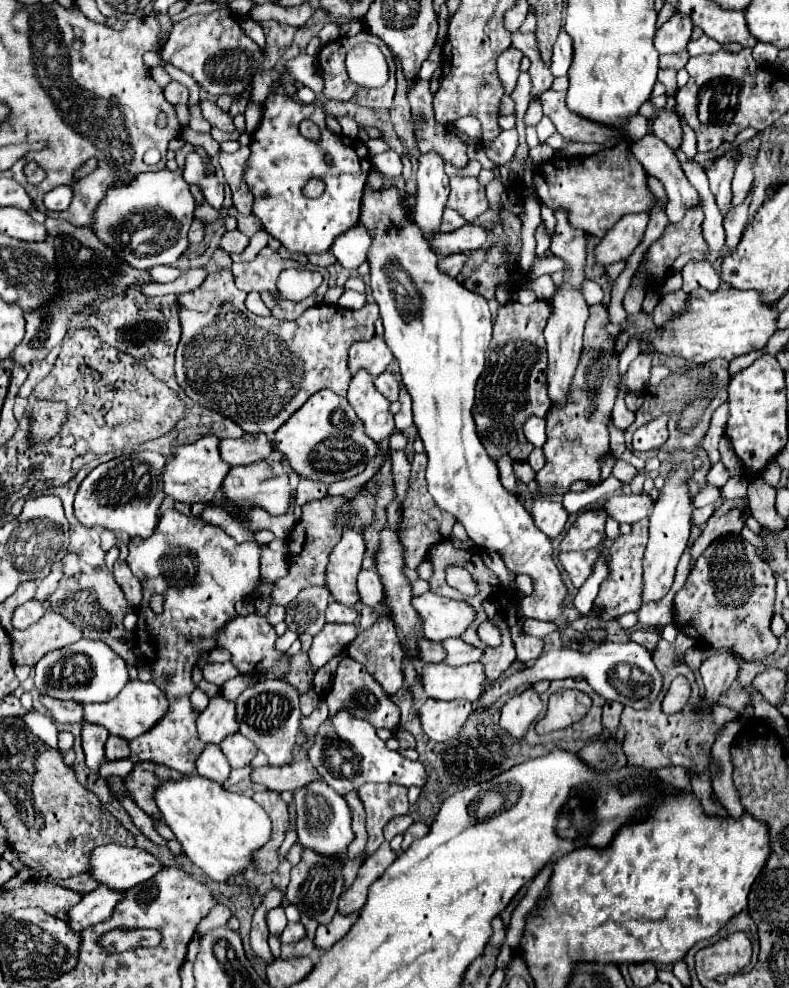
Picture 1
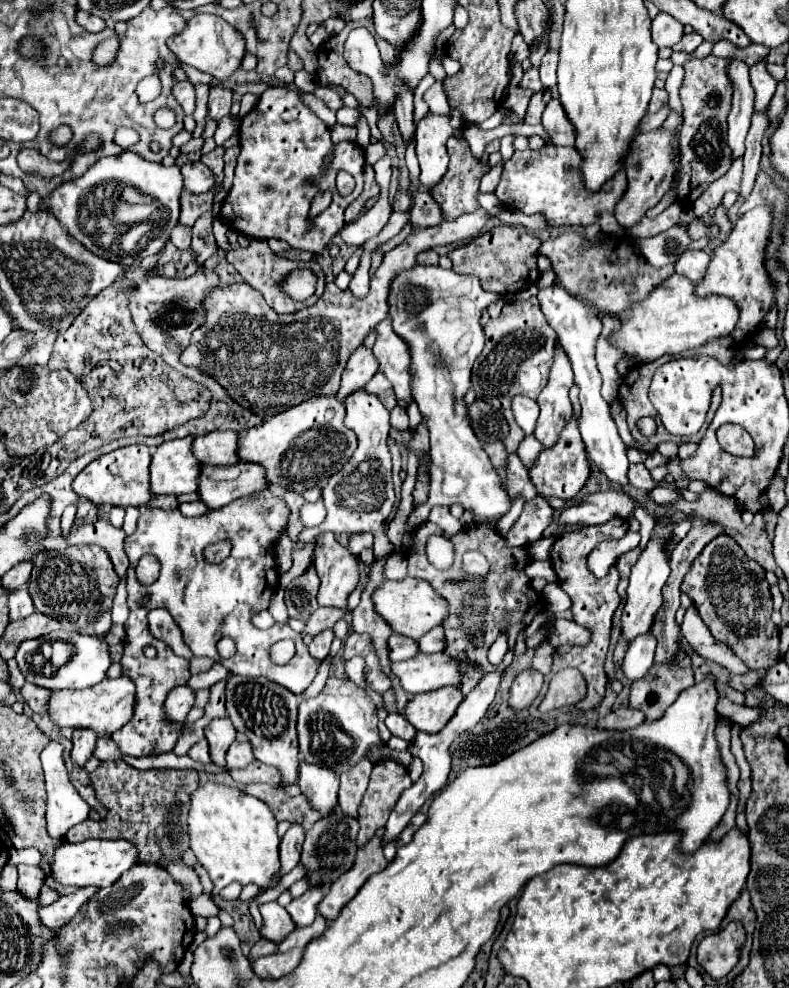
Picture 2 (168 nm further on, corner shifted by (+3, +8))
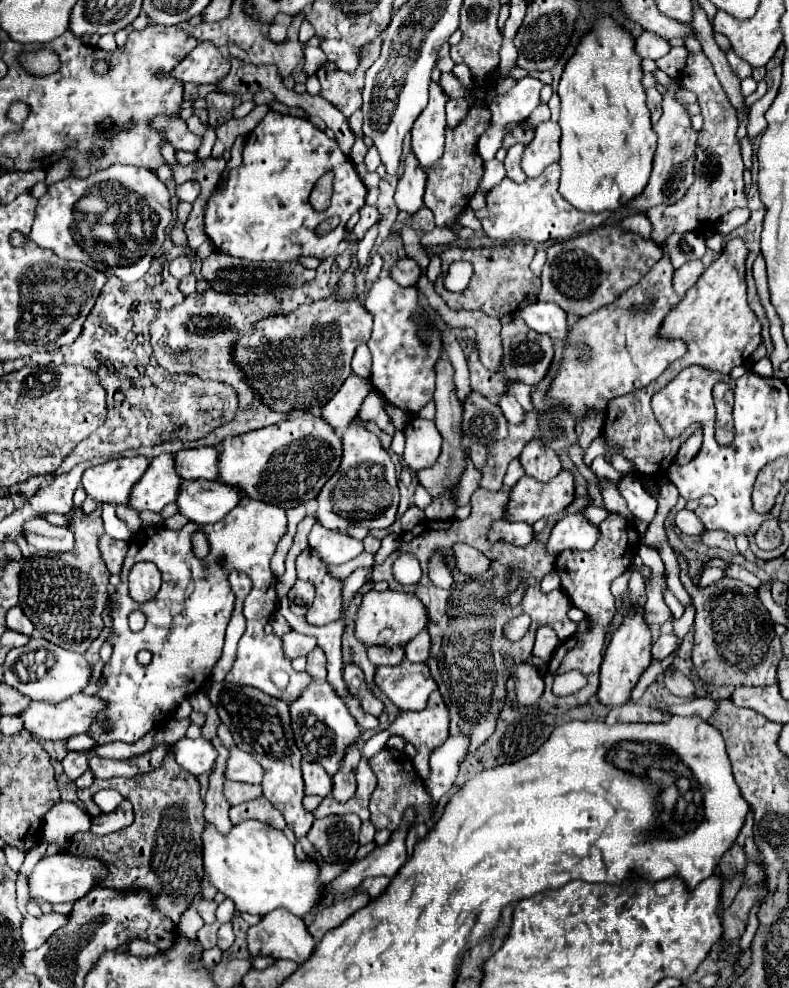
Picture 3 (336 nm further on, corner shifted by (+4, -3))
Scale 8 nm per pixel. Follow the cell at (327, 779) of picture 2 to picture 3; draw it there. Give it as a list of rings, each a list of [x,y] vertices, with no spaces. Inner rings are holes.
[[[302,760],[302,774],[304,774],[304,784],[306,784],[306,794],[316,794],[324,798],[330,796],[332,778],[324,772],[320,764]]]

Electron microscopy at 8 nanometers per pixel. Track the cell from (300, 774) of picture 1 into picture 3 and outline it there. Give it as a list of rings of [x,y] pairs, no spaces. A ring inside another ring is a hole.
[[[226,780],[222,794],[230,806],[236,806],[240,802],[248,802],[248,800],[260,796],[262,792],[260,792],[260,784],[244,784],[244,782]]]

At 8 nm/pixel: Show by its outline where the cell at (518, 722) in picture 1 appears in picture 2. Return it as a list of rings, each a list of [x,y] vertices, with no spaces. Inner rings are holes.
[[[539,671],[519,673],[509,691],[509,707],[513,711],[527,709],[537,699],[541,685],[543,685],[543,675]]]

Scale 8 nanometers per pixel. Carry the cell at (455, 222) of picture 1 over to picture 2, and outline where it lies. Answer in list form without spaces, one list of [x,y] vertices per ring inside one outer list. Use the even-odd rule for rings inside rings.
[[[419,189],[413,197],[411,209],[411,223],[417,227],[433,227],[443,221],[443,213],[439,203],[429,195],[429,191]]]

